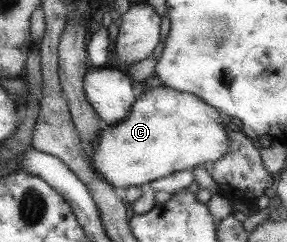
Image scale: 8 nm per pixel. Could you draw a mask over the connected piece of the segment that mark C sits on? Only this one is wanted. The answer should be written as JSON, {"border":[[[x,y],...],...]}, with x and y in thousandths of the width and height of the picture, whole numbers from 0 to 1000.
{"border":[[[578,355],[537,360],[523,376],[495,368],[488,409],[467,421],[449,471],[404,517],[373,517],[373,533],[352,537],[338,562],[338,587],[307,595],[334,711],[397,777],[495,773],[603,711],[669,707],[683,686],[767,661],[791,632],[801,591],[787,545],[787,521],[798,517],[791,488],[774,459],[662,384],[620,380]]]}

